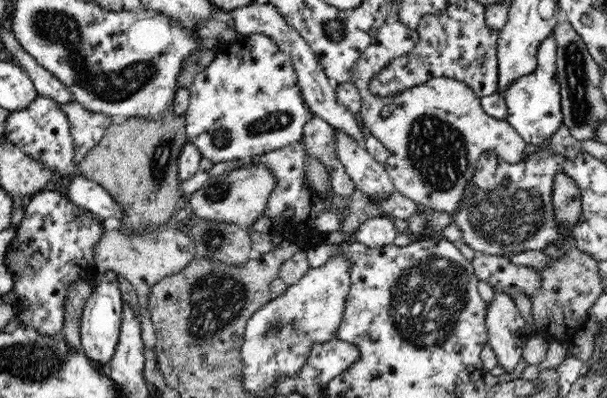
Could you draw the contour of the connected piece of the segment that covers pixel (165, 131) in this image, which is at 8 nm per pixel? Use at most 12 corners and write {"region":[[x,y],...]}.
{"region":[[185,115],[110,124],[78,163],[127,233],[185,203]]}

